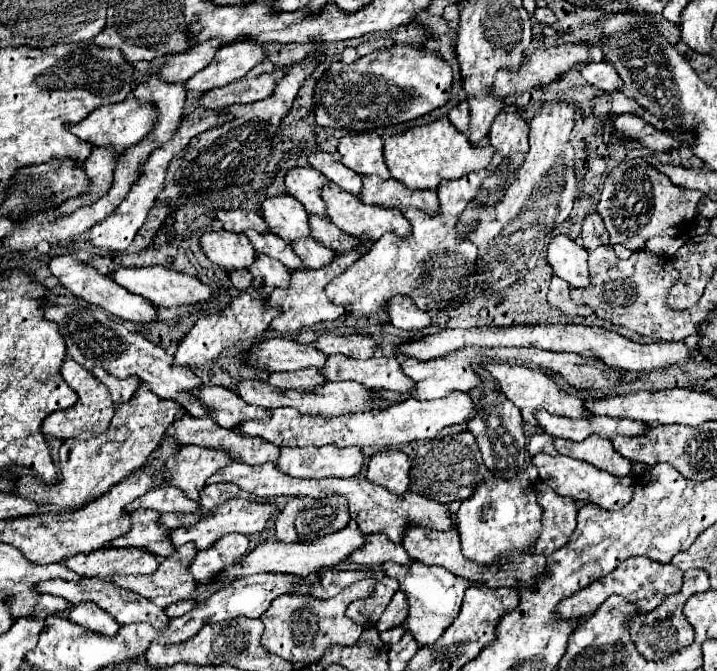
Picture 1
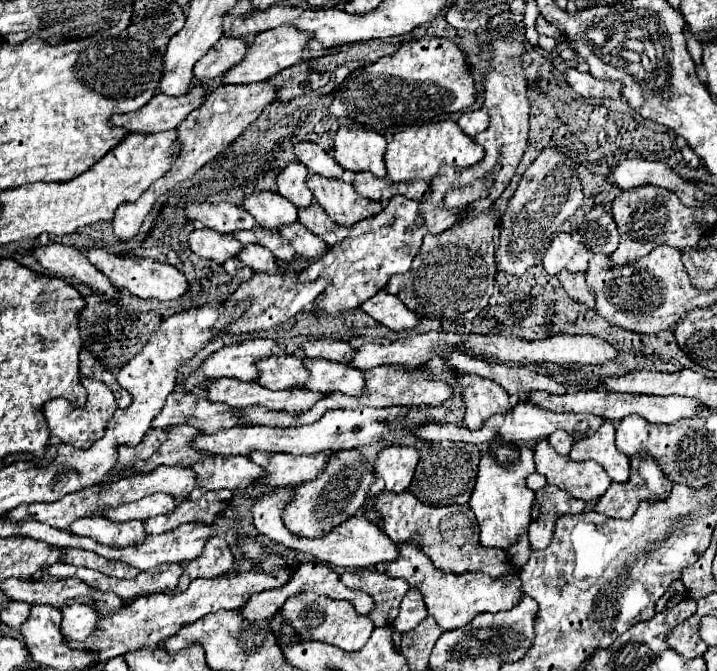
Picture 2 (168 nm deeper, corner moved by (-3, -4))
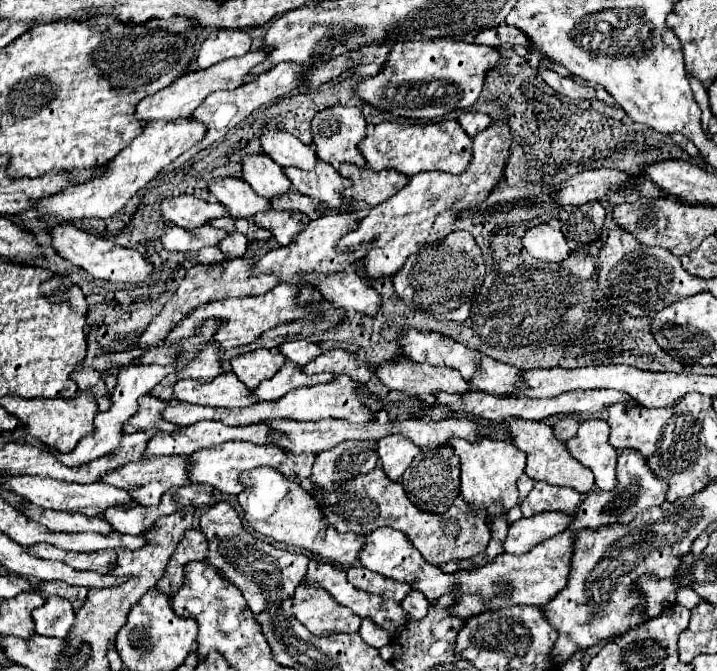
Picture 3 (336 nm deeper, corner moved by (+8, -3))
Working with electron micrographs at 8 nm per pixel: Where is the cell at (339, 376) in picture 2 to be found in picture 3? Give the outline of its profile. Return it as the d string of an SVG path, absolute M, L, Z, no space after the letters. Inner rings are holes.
M286 362L278 374L274 374L272 378L260 382L258 388L252 390L252 396L256 400L278 400L282 396L286 396L288 392L302 388L302 386L316 386L316 384L324 384L324 382L332 382L332 374L316 374L316 376L306 376L300 366L296 366L294 362Z

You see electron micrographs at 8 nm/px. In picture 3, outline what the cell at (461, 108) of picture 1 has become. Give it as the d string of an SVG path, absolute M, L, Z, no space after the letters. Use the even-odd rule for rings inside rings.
M466 110L466 112L460 114L458 122L460 122L460 126L466 130L466 134L474 138L478 132L482 132L484 128L490 126L492 118L490 118L488 114L480 114L480 112L470 112L470 110Z

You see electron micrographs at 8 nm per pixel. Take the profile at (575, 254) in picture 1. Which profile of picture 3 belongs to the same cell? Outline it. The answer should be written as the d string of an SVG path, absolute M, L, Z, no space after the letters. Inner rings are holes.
M538 224L530 228L524 234L522 244L534 258L540 258L546 262L560 262L570 256L570 248L566 244L564 234L552 228L550 224Z

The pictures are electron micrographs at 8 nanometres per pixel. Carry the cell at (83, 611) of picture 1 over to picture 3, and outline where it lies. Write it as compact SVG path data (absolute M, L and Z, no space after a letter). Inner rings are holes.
M52 596L32 612L32 618L36 634L66 638L74 622L74 610L66 598Z

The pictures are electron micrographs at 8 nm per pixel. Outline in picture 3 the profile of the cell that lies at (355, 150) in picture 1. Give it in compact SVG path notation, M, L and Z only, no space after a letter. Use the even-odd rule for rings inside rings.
M348 106L326 108L326 110L318 112L310 124L312 124L312 138L314 138L314 146L316 146L316 156L320 160L332 164L334 168L338 168L342 162L356 164L360 168L366 166L366 160L358 150L360 140L366 136L366 120L356 106L352 106L352 108L348 108Z

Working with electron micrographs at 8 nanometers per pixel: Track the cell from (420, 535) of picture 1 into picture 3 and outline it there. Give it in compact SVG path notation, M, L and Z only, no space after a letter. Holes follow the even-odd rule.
M376 466L364 476L356 476L346 482L336 482L332 492L322 492L314 496L320 512L324 514L324 522L334 526L338 532L354 532L354 534L368 534L380 526L390 526L400 530L408 536L412 546L424 554L424 558L440 566L448 560L464 560L472 558L486 550L490 542L490 528L486 522L486 510L480 506L468 506L468 502L458 496L450 506L448 514L436 516L418 510L406 496L404 486L400 482L392 482L382 466ZM370 516L376 516L370 520Z

